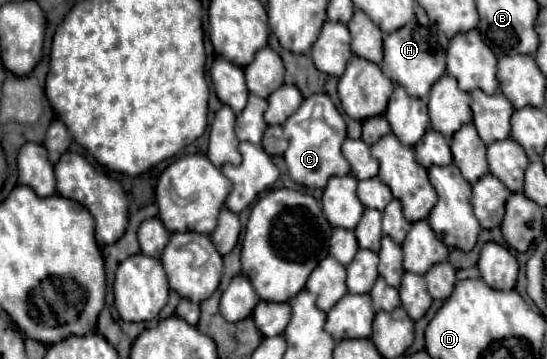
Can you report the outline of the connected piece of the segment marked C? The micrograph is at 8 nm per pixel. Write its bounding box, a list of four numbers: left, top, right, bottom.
[284,94,350,188]

